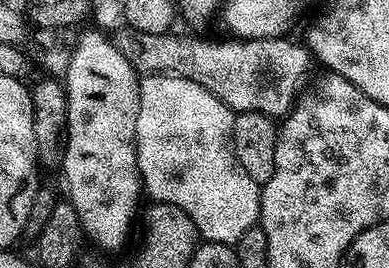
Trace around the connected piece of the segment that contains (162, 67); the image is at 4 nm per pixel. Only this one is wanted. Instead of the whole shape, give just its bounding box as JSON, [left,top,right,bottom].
[120,31,312,117]

